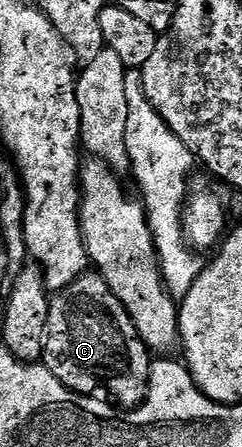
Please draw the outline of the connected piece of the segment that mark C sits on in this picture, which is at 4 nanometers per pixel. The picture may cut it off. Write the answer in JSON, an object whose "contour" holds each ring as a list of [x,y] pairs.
{"contour":[[[96,272],[82,274],[67,288],[52,295],[43,364],[69,390],[88,398],[103,398],[122,411],[137,409],[149,394],[151,351],[139,336],[115,292],[111,292],[105,279]]]}

